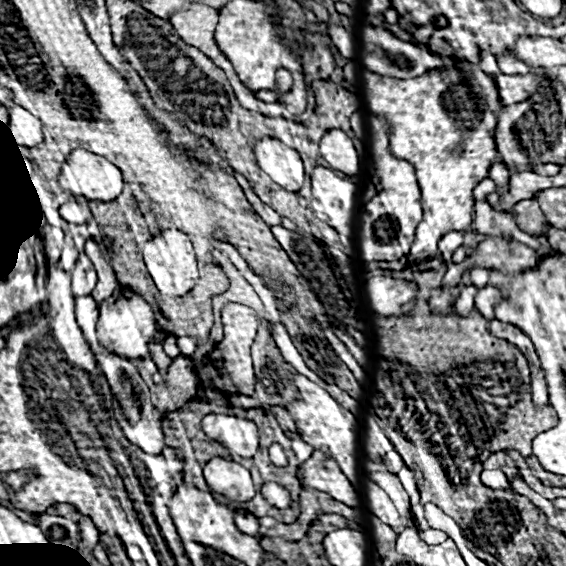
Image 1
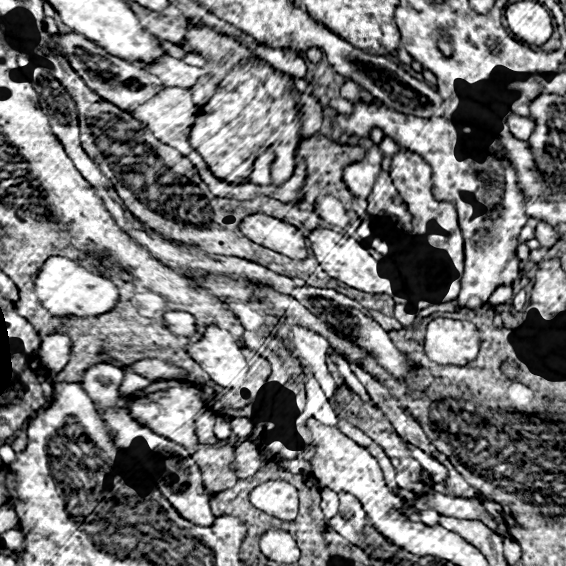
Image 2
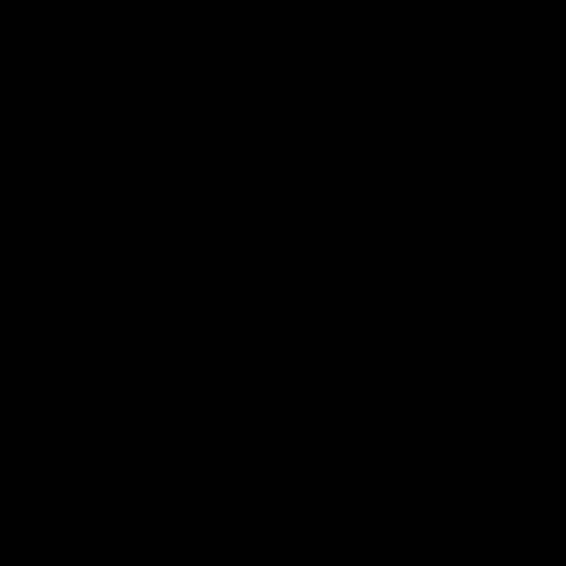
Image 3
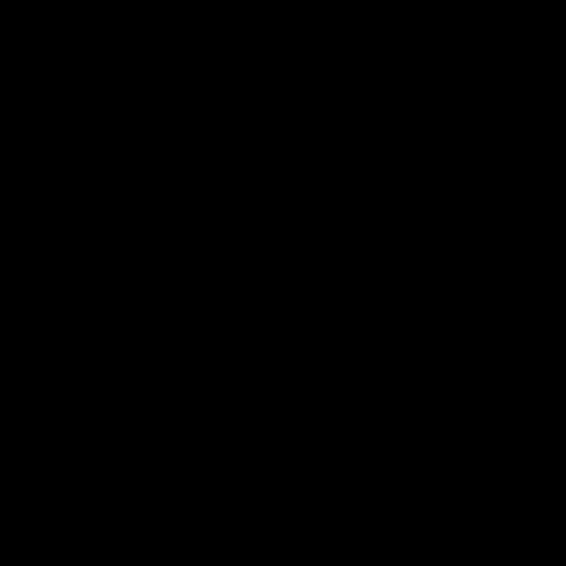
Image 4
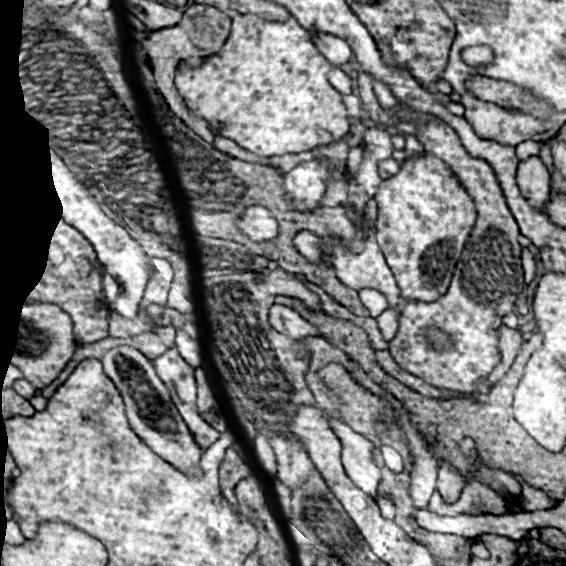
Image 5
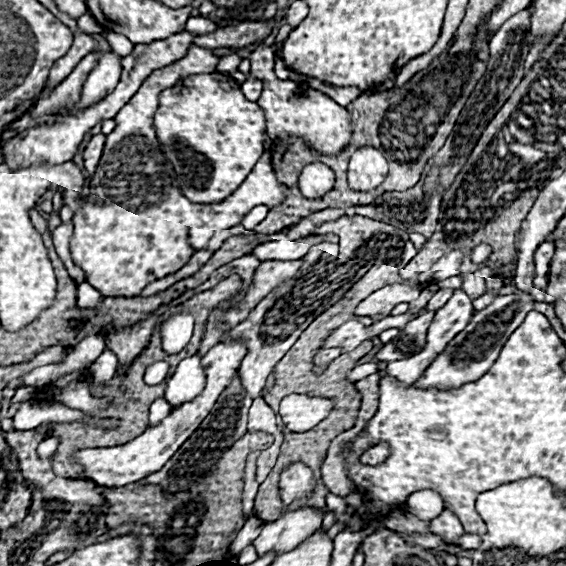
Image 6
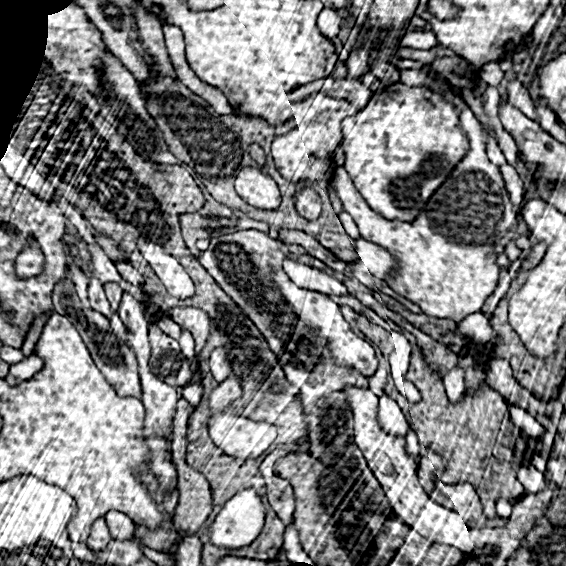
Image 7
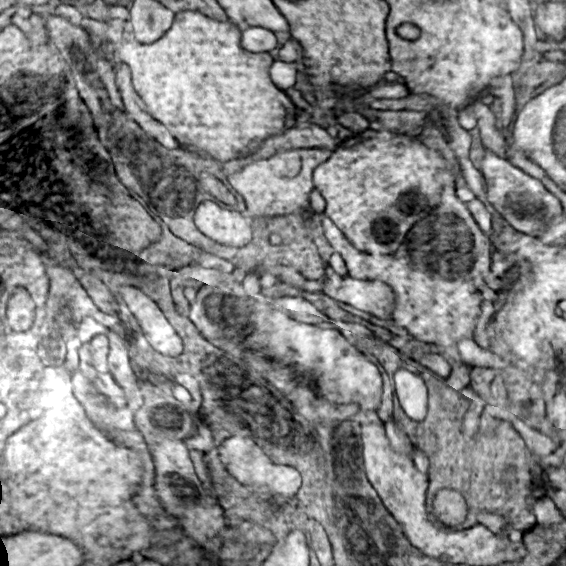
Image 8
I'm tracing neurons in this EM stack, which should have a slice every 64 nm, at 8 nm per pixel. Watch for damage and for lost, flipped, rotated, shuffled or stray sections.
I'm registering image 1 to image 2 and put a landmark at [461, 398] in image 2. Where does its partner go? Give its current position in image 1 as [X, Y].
[391, 358]

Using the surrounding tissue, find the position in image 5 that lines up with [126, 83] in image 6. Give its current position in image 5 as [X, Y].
[511, 191]

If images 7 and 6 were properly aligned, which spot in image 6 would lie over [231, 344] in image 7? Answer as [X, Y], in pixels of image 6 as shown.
[344, 321]

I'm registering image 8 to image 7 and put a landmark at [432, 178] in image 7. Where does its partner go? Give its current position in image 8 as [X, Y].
[408, 214]

